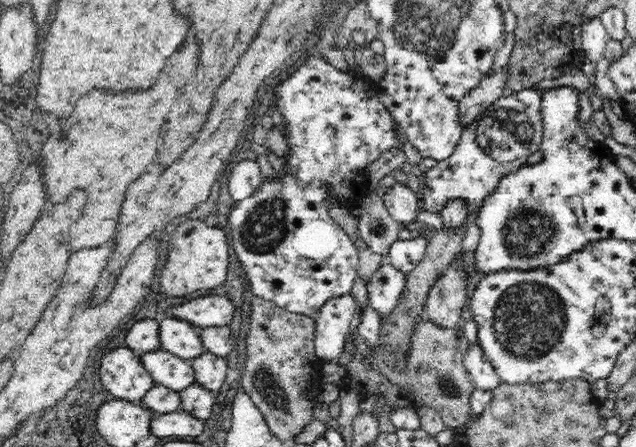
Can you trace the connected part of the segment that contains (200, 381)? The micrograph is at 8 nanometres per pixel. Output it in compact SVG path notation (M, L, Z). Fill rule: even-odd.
M207 351L193 358L190 362L195 386L205 392L216 395L226 379L228 364L224 357L218 357Z

